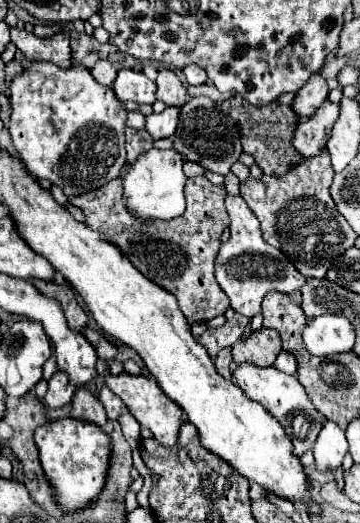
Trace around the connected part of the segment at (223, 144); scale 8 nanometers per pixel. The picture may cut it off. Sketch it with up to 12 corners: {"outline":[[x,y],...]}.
{"outline":[[209,97],[181,107],[175,149],[227,175],[239,161],[235,121]]}

